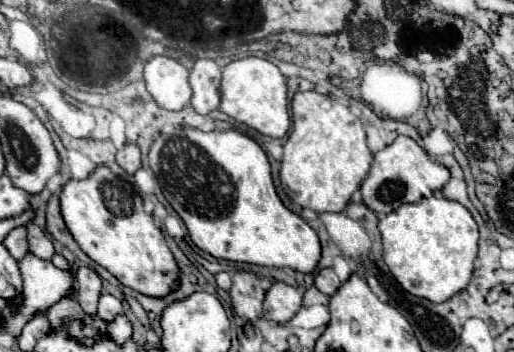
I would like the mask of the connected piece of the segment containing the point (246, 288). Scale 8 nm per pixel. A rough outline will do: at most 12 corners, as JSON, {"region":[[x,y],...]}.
{"region":[[235,272],[233,310],[247,322],[263,314],[265,290],[251,272]]}

